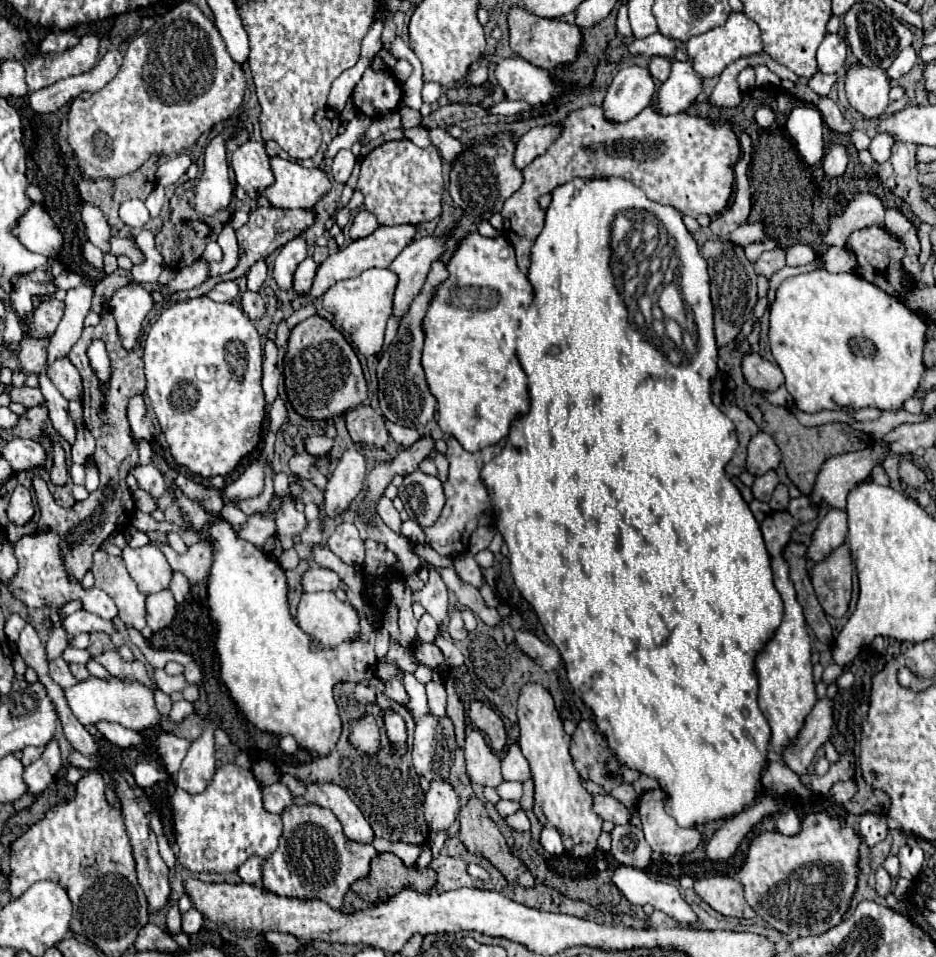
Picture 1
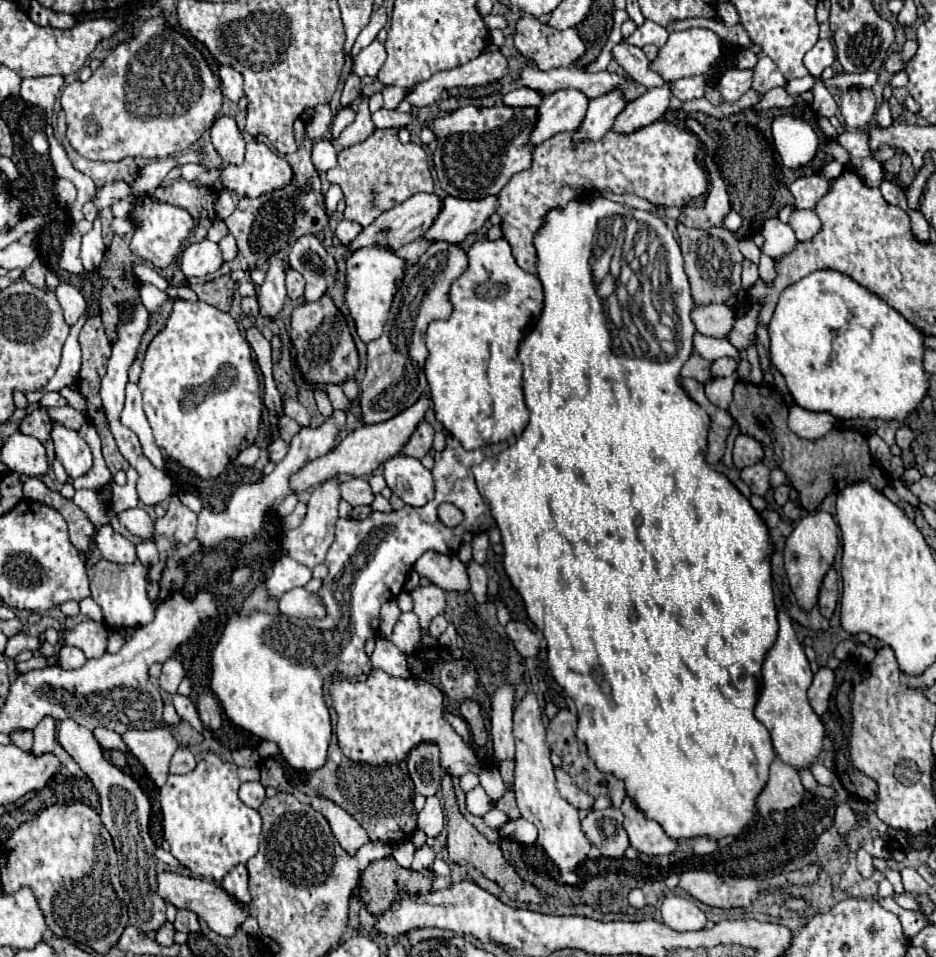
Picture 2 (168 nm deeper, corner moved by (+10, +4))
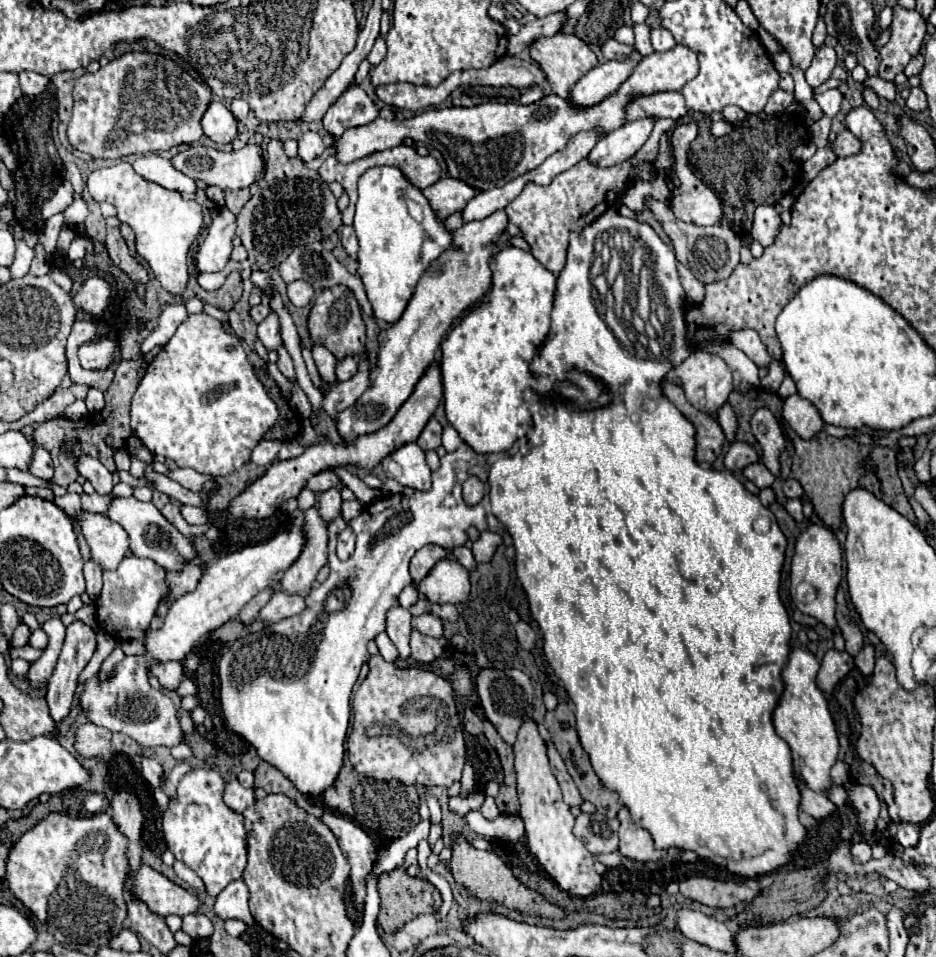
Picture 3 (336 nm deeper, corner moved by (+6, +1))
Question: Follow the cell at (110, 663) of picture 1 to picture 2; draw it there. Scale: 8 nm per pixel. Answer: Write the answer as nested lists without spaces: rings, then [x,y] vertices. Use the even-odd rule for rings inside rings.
[[[84,621],[64,631],[64,645],[76,645],[88,659],[100,657],[106,651],[106,627],[98,621]]]

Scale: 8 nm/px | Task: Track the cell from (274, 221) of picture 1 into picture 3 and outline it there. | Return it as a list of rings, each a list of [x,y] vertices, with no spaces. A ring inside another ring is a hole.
[[[270,140],[266,150],[266,176],[252,198],[242,206],[240,214],[236,214],[236,236],[240,236],[250,264],[260,266],[266,262],[266,268],[270,270],[276,268],[296,246],[332,236],[342,226],[342,214],[320,174],[308,170],[298,156],[286,156],[282,140]]]

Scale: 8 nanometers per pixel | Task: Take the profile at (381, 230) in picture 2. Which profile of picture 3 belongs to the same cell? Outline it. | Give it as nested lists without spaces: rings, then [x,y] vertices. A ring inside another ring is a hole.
[[[442,178],[436,184],[424,188],[422,194],[428,198],[432,210],[436,212],[436,218],[444,222],[450,214],[460,212],[478,192],[460,180]]]

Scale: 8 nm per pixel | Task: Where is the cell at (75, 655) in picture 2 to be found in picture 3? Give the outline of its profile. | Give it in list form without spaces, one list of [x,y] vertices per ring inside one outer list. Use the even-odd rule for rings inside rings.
[[[74,622],[74,624],[70,624],[66,628],[66,642],[64,642],[62,654],[60,654],[60,658],[56,662],[56,668],[54,668],[52,676],[50,676],[48,692],[46,692],[46,702],[48,702],[48,708],[50,708],[50,716],[52,716],[52,720],[56,724],[62,722],[70,714],[72,698],[74,698],[74,692],[76,692],[76,686],[78,686],[78,676],[86,668],[86,664],[92,658],[94,650],[96,650],[96,634],[94,634],[92,628],[88,628],[82,622]]]

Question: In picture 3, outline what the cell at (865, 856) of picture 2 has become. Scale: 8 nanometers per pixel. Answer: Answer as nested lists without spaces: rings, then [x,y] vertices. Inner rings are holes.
[[[856,842],[856,844],[852,844],[850,852],[852,852],[852,858],[854,858],[856,862],[860,862],[860,864],[864,864],[864,862],[870,860],[870,846],[868,846],[866,842]]]

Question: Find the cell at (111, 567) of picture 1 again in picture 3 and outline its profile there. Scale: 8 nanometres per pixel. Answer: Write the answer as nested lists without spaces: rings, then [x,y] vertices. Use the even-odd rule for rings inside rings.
[[[138,556],[124,558],[116,570],[104,570],[104,586],[100,598],[96,600],[98,624],[104,630],[110,630],[112,638],[120,642],[140,638],[150,626],[154,612],[166,594],[164,574],[164,568],[160,568],[154,560]]]

